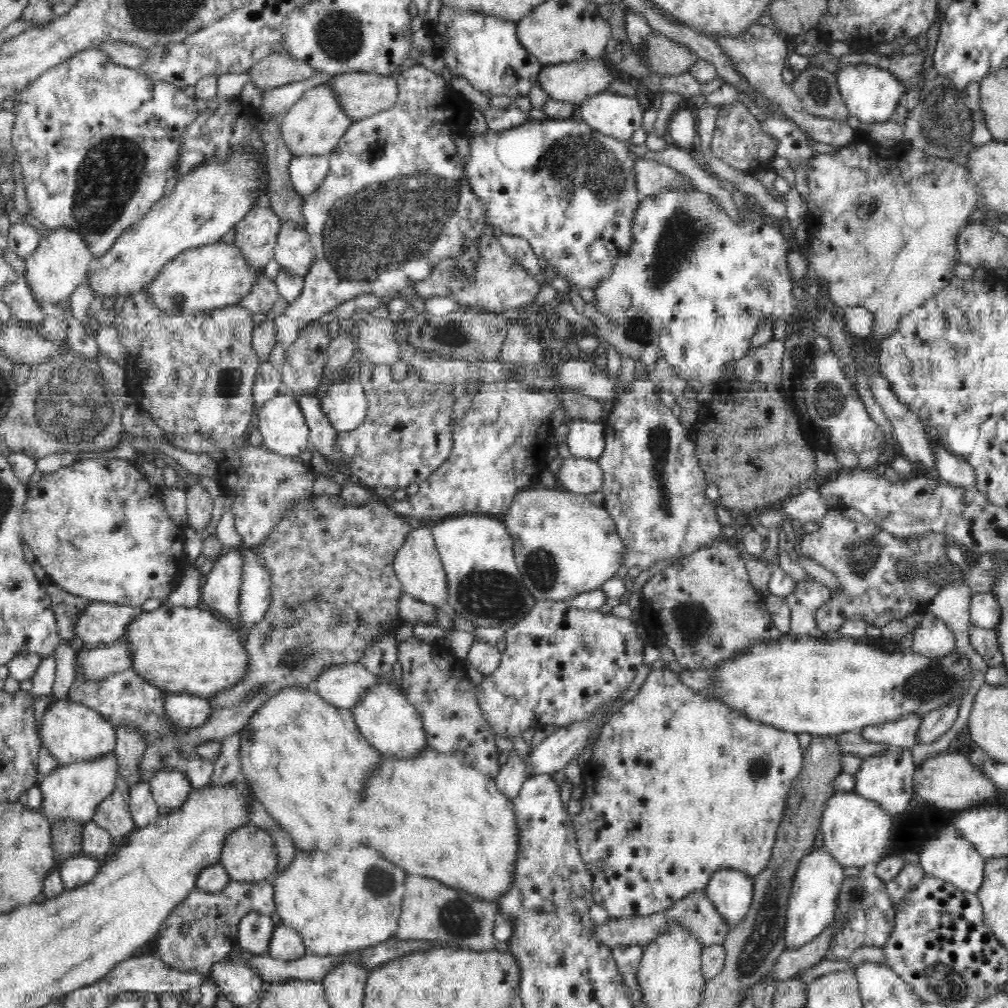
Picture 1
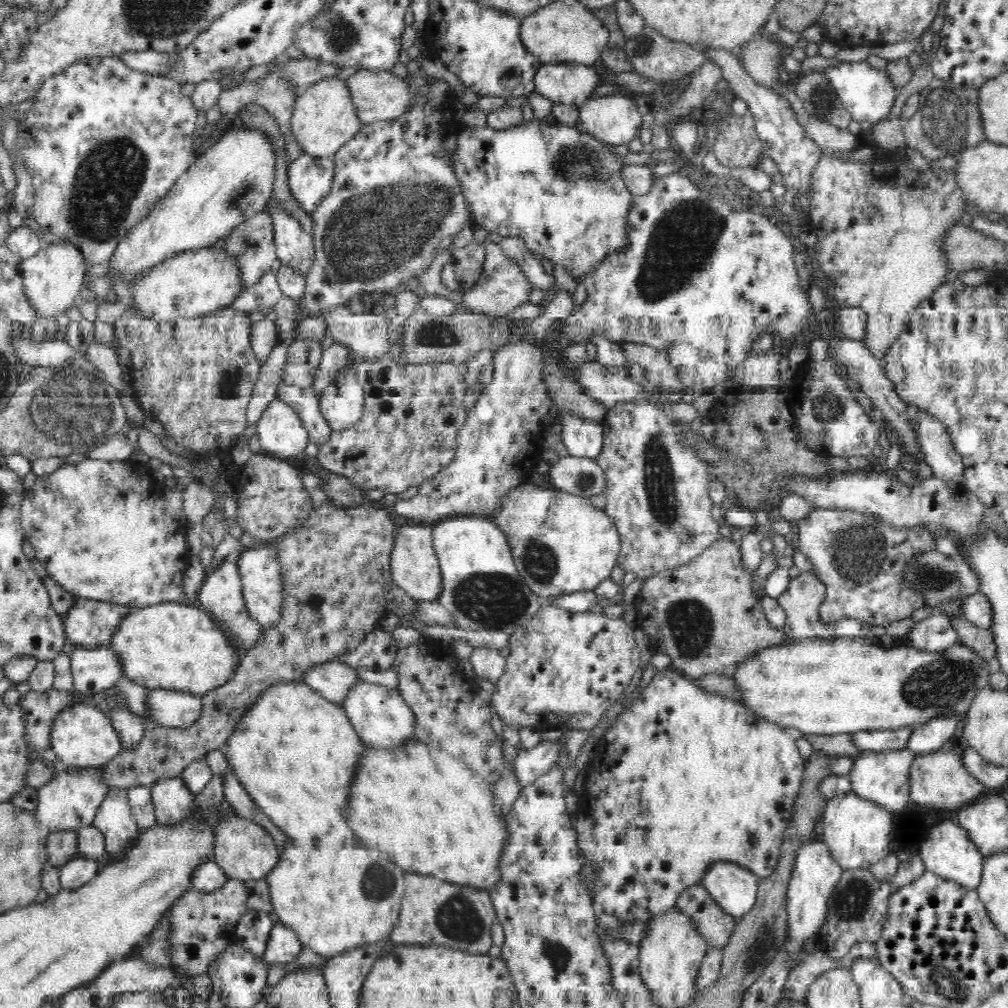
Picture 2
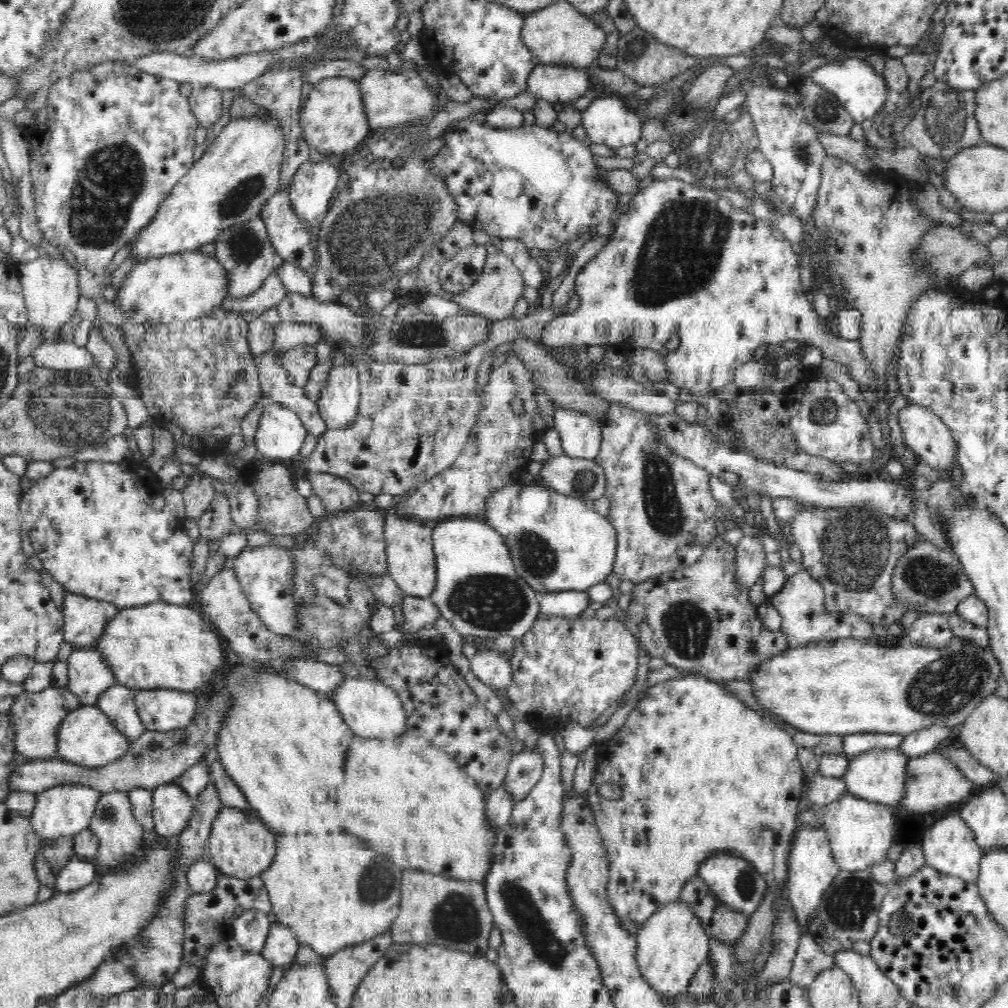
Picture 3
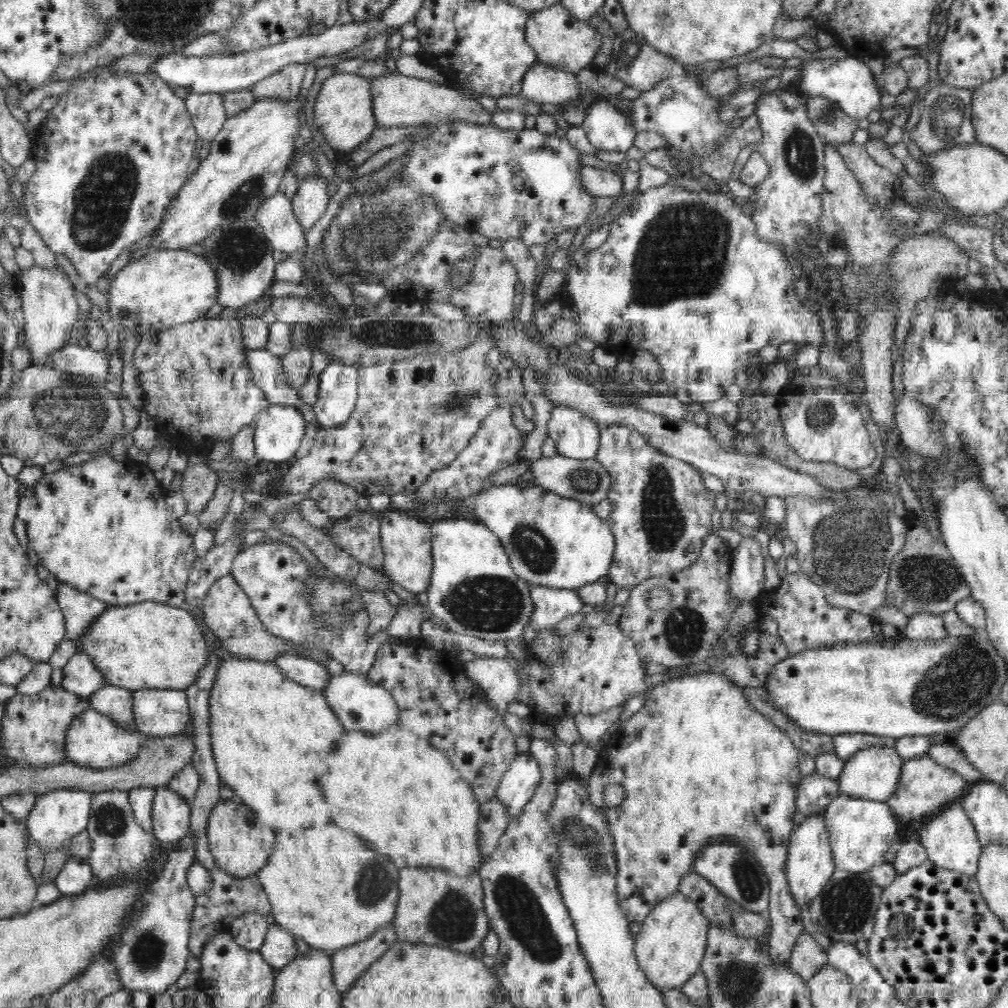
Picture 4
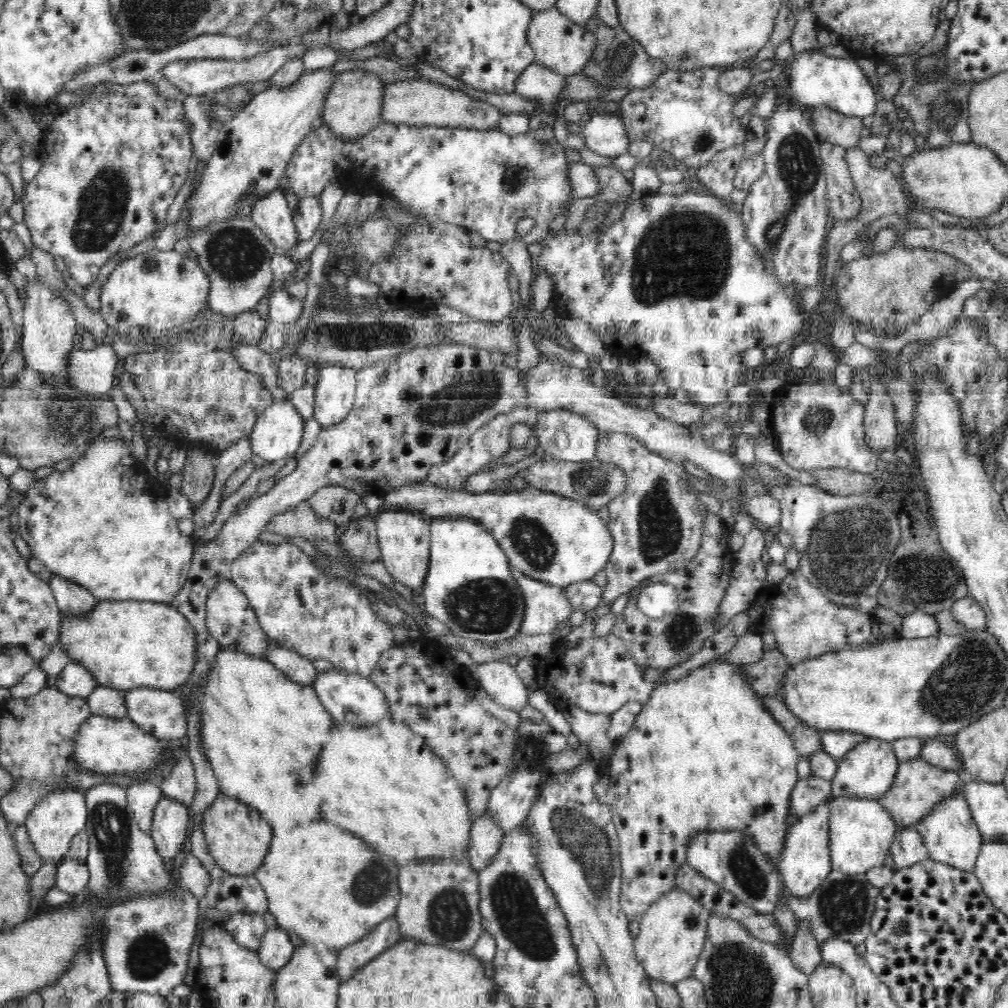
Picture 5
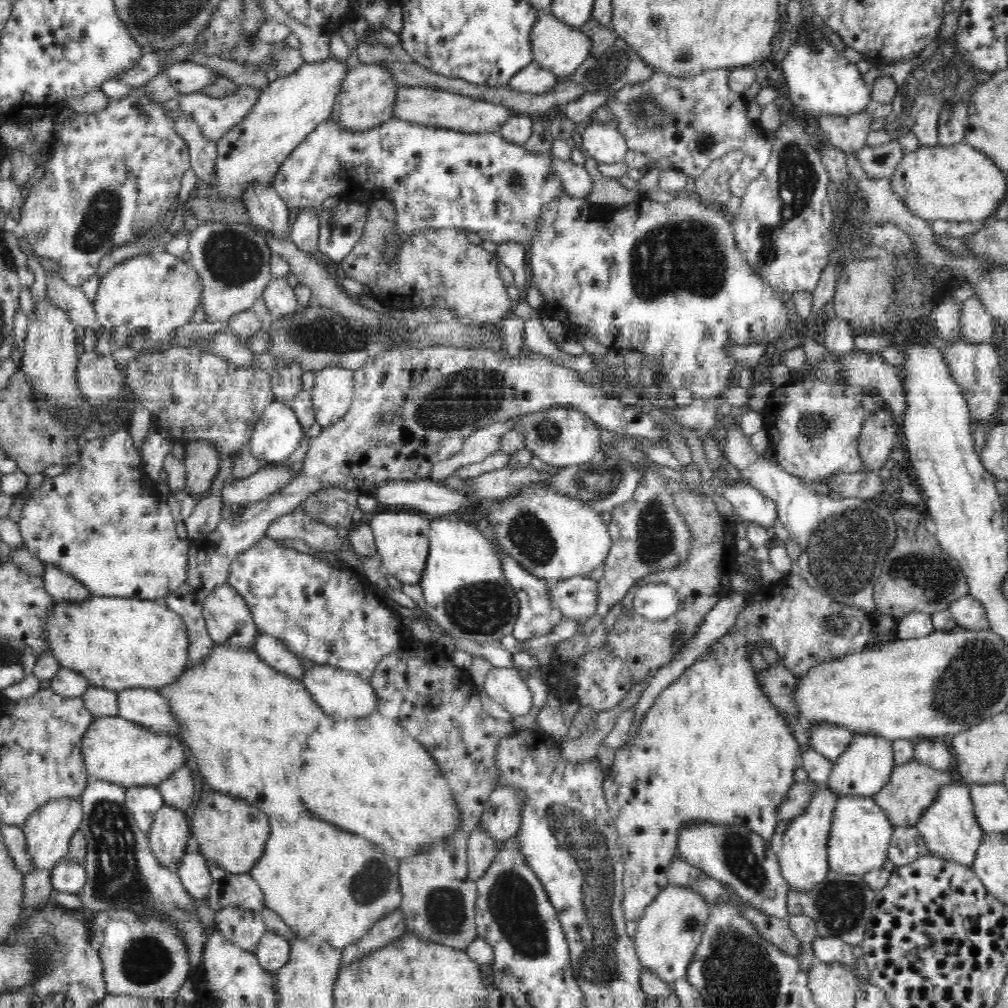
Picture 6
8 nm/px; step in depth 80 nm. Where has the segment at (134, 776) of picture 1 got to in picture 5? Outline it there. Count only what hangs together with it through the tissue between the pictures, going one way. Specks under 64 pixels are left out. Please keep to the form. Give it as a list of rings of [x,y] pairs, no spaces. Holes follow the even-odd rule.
[[[98,685],[90,692],[86,700],[94,715],[104,715],[117,719],[127,716],[124,690]]]

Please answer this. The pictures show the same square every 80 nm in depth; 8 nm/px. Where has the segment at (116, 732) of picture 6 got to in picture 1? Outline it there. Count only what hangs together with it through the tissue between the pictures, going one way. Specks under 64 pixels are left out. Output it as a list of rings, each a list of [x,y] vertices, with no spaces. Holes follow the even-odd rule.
[[[60,698],[52,701],[43,712],[39,724],[39,738],[42,746],[56,757],[59,765],[72,764],[75,761],[95,759],[116,748],[116,730],[107,722],[107,718],[94,709],[78,701]]]

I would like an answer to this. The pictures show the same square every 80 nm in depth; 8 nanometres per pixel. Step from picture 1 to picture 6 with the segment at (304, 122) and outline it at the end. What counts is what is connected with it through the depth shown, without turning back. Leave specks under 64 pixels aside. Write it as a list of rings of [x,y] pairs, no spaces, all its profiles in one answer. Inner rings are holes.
[[[358,64],[348,70],[346,78],[342,80],[342,88],[334,100],[330,119],[344,127],[346,131],[364,132],[378,127],[392,119],[391,109],[394,108],[395,93],[399,84],[394,81],[392,73],[383,64]]]

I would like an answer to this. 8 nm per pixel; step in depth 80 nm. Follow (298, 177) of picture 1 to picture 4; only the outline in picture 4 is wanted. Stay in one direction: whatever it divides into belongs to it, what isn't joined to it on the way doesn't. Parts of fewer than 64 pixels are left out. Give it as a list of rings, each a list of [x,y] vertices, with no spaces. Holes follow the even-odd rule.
[[[320,174],[299,181],[291,205],[305,233],[310,232],[312,226],[322,218],[329,198],[328,181]]]

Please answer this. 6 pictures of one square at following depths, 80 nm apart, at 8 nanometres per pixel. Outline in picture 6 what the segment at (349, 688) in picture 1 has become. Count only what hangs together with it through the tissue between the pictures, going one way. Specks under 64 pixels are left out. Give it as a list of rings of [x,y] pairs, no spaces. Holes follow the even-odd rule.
[[[258,635],[252,650],[266,664],[290,678],[301,681],[302,676],[306,674],[305,668],[300,663],[300,657],[290,652],[282,641],[275,639],[273,636]]]

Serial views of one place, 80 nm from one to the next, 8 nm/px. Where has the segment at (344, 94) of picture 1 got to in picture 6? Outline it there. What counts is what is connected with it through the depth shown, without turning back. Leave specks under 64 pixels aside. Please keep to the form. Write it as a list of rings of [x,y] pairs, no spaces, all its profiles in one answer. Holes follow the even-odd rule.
[[[403,85],[398,86],[398,92],[395,93],[391,114],[392,118],[429,127],[482,133],[499,132],[513,112],[505,106],[462,96],[461,93],[448,92],[445,89],[428,88],[425,85]]]

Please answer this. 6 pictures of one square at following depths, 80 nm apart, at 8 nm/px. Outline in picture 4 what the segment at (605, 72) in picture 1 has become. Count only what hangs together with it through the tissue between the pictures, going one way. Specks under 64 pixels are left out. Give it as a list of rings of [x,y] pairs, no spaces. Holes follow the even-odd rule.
[[[537,62],[526,72],[520,94],[543,107],[558,109],[558,102],[568,106],[570,96],[580,96],[580,81],[572,72]]]

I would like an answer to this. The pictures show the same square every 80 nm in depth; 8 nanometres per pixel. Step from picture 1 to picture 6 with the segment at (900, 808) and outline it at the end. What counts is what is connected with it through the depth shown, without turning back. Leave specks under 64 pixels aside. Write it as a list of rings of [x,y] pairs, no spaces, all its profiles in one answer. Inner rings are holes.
[[[856,733],[846,750],[833,761],[826,786],[839,797],[876,795],[896,768],[892,741],[878,735]]]

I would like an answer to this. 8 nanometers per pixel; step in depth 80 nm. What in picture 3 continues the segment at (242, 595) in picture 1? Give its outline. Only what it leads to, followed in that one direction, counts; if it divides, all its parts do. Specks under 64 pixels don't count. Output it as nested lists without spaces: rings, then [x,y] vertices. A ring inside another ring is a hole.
[[[279,546],[246,547],[234,557],[233,571],[246,593],[252,611],[271,633],[279,636],[295,631],[295,604],[291,600],[291,559]]]

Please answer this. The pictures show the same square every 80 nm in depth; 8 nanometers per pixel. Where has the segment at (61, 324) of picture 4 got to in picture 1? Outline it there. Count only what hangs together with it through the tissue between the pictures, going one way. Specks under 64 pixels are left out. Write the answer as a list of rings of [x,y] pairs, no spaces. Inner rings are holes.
[[[59,225],[42,235],[36,250],[25,258],[26,269],[23,275],[39,303],[51,302],[56,305],[69,300],[82,280],[86,280],[86,272],[92,259],[93,253],[90,252],[82,232],[68,225]]]

